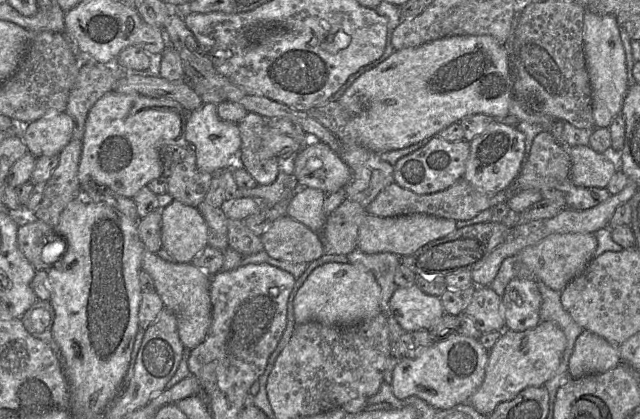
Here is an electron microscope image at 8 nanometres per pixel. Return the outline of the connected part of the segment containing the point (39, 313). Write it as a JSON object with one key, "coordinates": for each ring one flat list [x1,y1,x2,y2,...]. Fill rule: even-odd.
{"coordinates":[[37,300,21,317,27,331,47,343,62,365,62,354,52,335,54,318,55,312,50,301,43,300]]}

